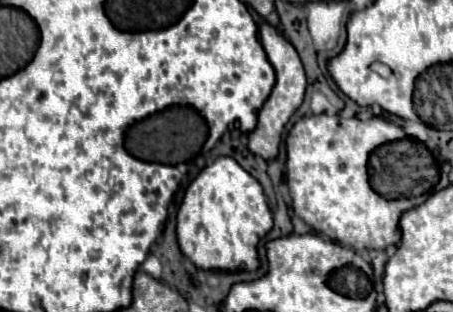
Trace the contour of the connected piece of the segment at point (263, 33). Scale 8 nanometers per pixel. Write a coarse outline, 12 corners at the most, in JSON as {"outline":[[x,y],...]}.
{"outline":[[260,24],[276,84],[248,134],[248,150],[278,156],[280,134],[302,104],[306,76],[284,34]]}

